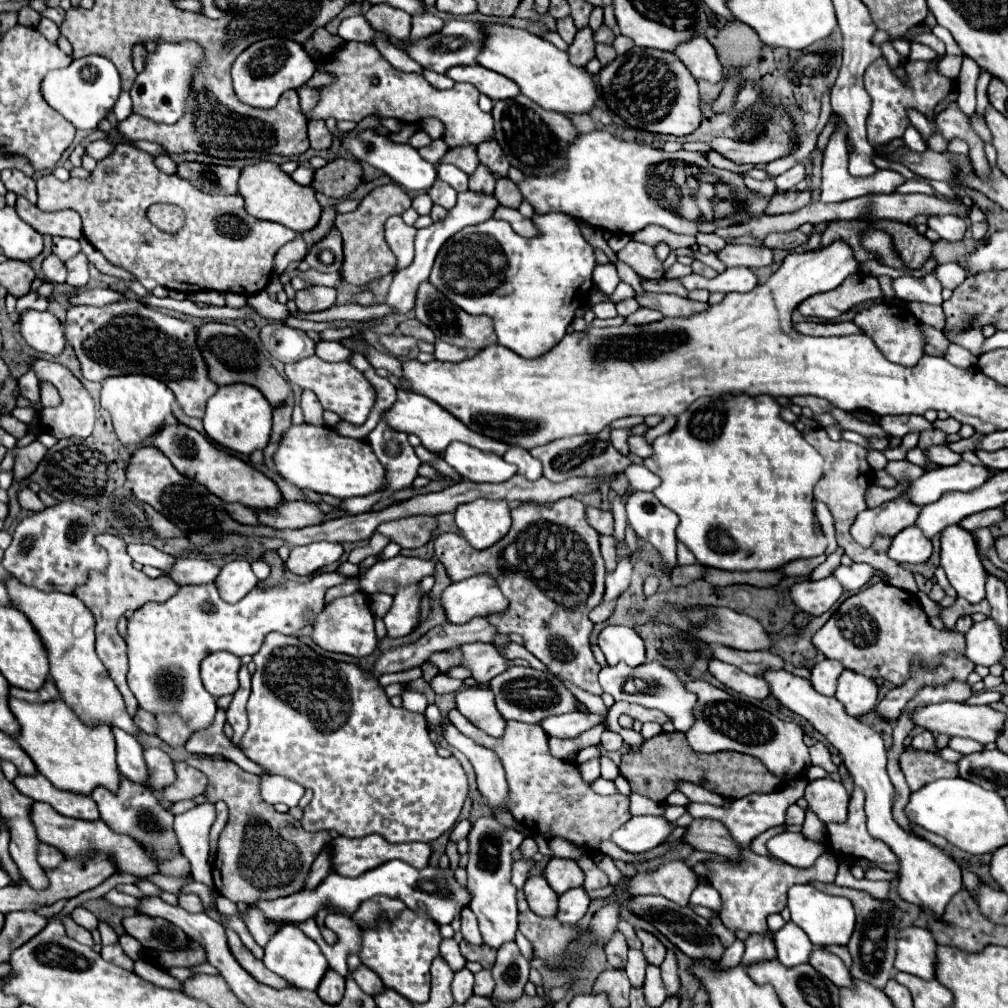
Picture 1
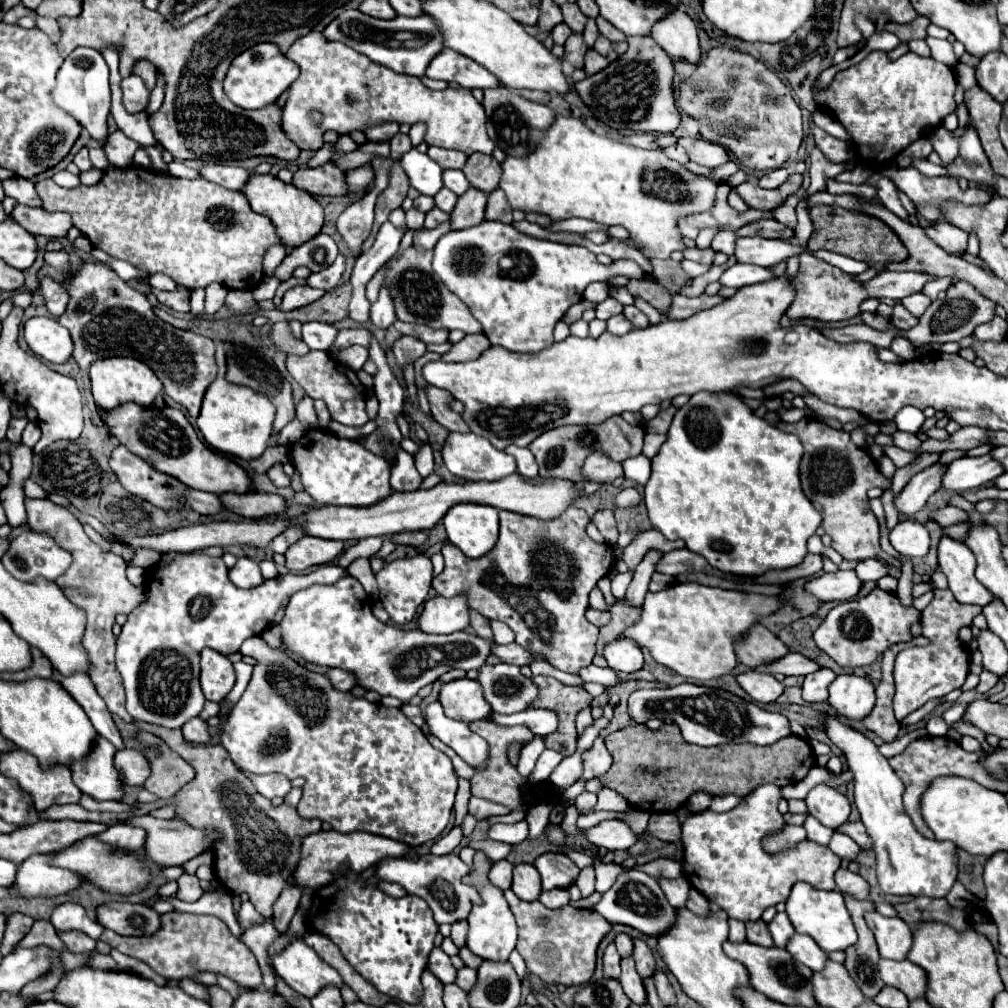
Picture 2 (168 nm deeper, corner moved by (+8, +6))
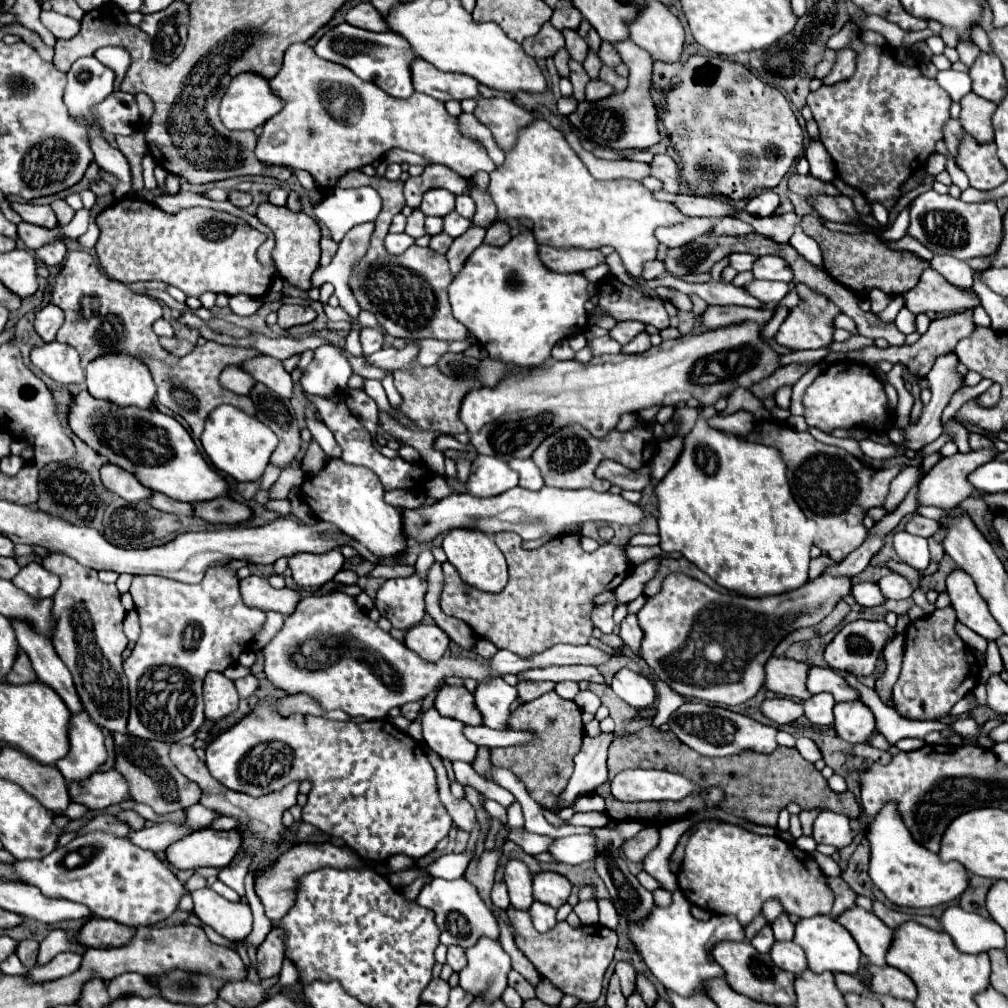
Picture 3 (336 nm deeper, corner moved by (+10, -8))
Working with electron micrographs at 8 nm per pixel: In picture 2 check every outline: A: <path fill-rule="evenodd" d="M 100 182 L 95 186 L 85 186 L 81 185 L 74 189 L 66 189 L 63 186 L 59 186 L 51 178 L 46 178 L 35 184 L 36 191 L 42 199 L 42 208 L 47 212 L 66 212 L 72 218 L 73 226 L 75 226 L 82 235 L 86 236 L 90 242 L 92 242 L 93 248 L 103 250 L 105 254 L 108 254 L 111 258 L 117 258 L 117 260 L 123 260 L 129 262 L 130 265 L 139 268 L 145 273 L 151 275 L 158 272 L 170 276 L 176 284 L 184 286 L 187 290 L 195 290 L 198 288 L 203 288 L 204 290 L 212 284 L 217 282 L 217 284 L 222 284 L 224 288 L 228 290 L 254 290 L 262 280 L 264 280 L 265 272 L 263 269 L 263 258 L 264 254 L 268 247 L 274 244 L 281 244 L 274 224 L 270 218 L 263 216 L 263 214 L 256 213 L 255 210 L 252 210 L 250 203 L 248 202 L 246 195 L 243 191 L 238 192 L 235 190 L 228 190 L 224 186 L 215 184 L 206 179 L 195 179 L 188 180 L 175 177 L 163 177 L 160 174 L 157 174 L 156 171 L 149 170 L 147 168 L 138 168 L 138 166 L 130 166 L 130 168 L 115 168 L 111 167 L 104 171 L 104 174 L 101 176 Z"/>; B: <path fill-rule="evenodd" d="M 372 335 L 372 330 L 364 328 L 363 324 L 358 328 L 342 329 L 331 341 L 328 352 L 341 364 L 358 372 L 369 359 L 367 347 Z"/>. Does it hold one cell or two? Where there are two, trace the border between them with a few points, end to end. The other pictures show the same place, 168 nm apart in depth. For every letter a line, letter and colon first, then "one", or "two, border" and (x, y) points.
A: one
B: two, border (366, 347), (360, 344), (353, 344), (332, 354)

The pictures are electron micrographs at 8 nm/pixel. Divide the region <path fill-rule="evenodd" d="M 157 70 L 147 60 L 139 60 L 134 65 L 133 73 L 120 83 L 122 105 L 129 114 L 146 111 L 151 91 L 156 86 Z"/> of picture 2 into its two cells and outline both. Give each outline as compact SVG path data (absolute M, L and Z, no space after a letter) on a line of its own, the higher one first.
M139 60L138 63L134 65L133 73L142 78L148 90L154 90L154 86L156 86L157 70L152 63L147 62L147 60Z
M131 73L128 78L122 79L120 83L122 105L129 114L137 114L141 111L146 111L149 104L151 90L148 90L147 85L140 76Z

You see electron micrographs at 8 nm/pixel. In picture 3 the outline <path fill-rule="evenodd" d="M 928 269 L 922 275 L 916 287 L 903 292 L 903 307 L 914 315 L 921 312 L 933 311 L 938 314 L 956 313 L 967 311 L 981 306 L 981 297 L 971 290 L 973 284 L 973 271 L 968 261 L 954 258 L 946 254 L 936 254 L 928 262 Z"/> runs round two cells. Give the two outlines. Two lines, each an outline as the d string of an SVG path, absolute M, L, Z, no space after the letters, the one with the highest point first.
M936 254L928 262L928 265L954 287L971 289L973 284L973 271L968 261L960 260L946 254Z
M931 266L920 275L916 287L901 295L903 307L914 315L929 311L956 313L981 306L981 297L977 293L971 289L954 287Z

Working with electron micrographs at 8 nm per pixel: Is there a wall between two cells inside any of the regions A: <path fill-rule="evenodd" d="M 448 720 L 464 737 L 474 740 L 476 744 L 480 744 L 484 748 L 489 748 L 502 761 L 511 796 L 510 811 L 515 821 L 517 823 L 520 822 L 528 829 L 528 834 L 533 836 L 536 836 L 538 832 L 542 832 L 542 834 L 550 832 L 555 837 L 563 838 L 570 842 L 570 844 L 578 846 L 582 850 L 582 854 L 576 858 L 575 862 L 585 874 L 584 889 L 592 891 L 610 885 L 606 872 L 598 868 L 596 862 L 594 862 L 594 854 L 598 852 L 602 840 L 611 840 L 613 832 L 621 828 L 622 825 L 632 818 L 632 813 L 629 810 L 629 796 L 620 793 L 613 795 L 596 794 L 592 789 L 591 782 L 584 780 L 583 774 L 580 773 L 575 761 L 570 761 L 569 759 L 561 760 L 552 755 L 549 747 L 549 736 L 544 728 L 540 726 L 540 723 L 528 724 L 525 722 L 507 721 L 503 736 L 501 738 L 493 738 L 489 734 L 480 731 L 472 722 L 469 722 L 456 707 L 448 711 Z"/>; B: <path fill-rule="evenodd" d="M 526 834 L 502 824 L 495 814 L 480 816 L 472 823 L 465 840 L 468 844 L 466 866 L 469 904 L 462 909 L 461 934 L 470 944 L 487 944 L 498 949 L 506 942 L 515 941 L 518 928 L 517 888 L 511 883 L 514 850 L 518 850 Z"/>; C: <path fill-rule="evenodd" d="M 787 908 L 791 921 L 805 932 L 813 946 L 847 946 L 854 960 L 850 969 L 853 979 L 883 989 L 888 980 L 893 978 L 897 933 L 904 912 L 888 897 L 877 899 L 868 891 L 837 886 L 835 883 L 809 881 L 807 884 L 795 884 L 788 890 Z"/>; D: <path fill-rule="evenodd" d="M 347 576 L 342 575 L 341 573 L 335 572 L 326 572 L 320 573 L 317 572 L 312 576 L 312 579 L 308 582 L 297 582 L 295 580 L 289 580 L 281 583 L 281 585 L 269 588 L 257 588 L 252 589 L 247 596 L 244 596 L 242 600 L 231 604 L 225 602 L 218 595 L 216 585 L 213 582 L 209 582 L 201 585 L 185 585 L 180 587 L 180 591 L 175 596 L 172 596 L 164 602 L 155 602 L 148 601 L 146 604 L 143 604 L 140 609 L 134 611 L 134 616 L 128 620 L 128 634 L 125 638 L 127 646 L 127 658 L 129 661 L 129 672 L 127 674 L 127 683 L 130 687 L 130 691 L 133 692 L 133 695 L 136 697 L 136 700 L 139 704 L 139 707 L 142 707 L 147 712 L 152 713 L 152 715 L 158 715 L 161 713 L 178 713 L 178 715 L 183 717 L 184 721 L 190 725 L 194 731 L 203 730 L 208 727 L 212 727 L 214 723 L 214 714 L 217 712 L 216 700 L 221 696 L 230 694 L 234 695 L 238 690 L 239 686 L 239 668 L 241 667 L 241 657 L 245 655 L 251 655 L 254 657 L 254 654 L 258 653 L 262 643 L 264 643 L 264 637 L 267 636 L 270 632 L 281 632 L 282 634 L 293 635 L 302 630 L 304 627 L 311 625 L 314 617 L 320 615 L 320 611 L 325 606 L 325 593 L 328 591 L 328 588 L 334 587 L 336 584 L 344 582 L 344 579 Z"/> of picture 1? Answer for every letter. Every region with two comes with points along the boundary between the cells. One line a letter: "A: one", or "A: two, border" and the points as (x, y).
A: one
B: two, border (466, 907), (475, 916), (483, 942)
C: two, border (808, 883), (830, 894), (843, 896), (850, 902), (854, 911), (855, 924), (847, 945)
D: two, border (240, 657), (226, 650), (217, 650), (208, 653), (200, 661), (200, 681), (215, 698)

